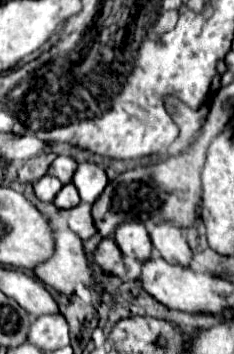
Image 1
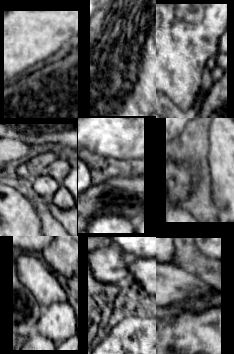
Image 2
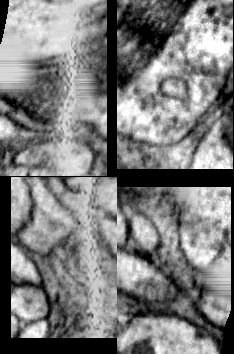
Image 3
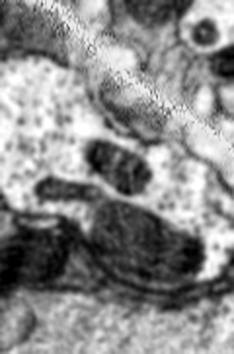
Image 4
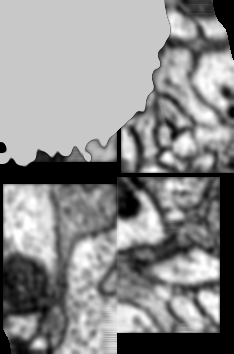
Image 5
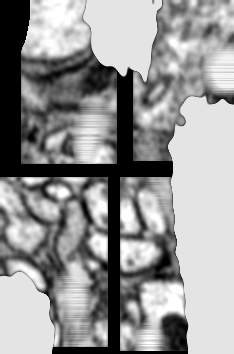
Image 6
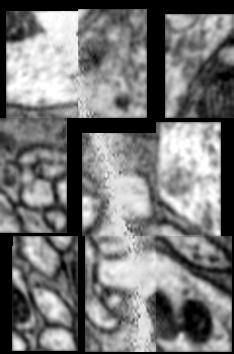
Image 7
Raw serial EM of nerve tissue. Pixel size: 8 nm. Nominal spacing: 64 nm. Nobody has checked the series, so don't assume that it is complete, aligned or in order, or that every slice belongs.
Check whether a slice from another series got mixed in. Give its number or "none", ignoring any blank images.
4

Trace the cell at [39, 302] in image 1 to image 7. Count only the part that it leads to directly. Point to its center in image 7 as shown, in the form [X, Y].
[49, 304]

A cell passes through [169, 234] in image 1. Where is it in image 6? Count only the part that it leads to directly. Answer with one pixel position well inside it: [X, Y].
[152, 216]

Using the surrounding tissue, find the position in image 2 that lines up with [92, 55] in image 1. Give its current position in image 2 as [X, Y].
[101, 54]

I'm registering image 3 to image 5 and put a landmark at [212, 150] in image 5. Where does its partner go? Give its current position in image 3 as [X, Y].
[15, 161]

